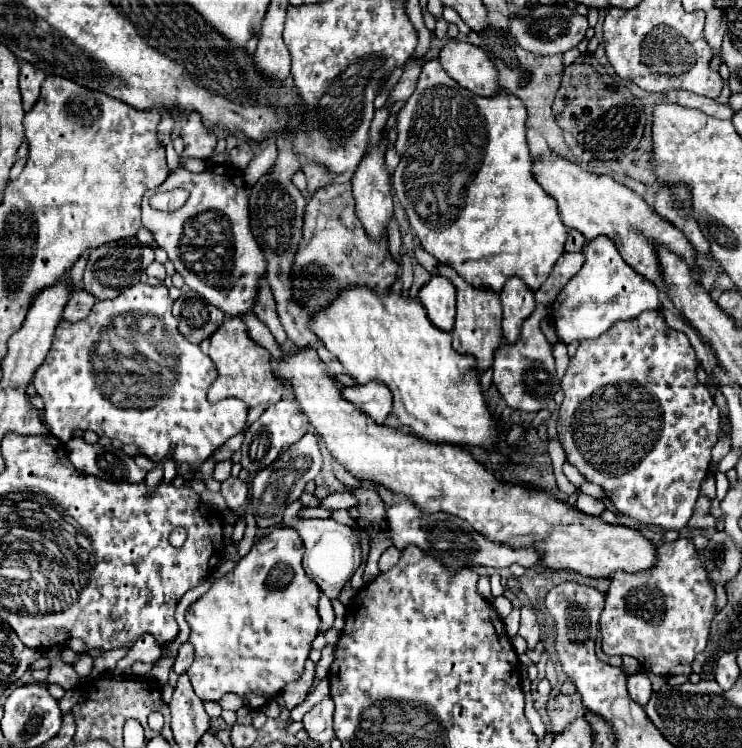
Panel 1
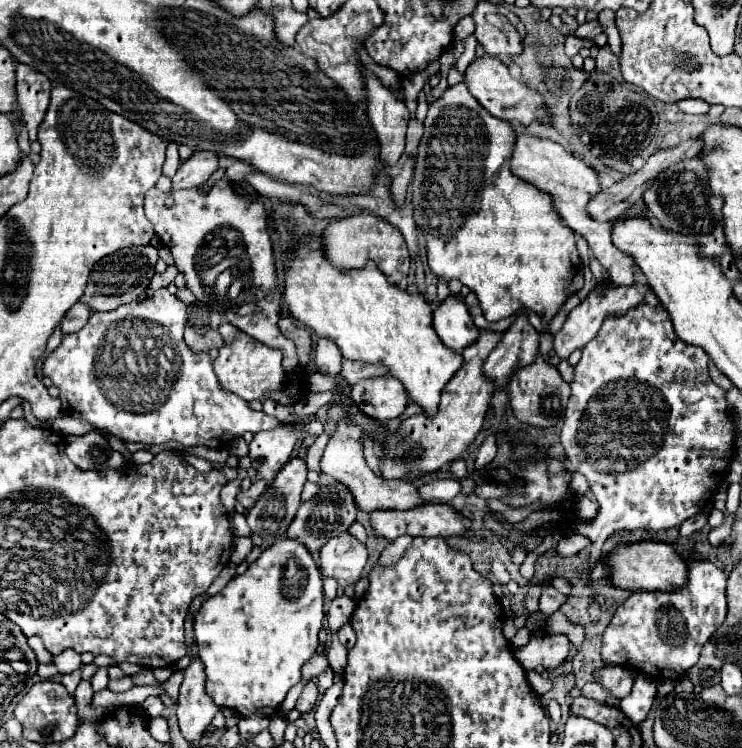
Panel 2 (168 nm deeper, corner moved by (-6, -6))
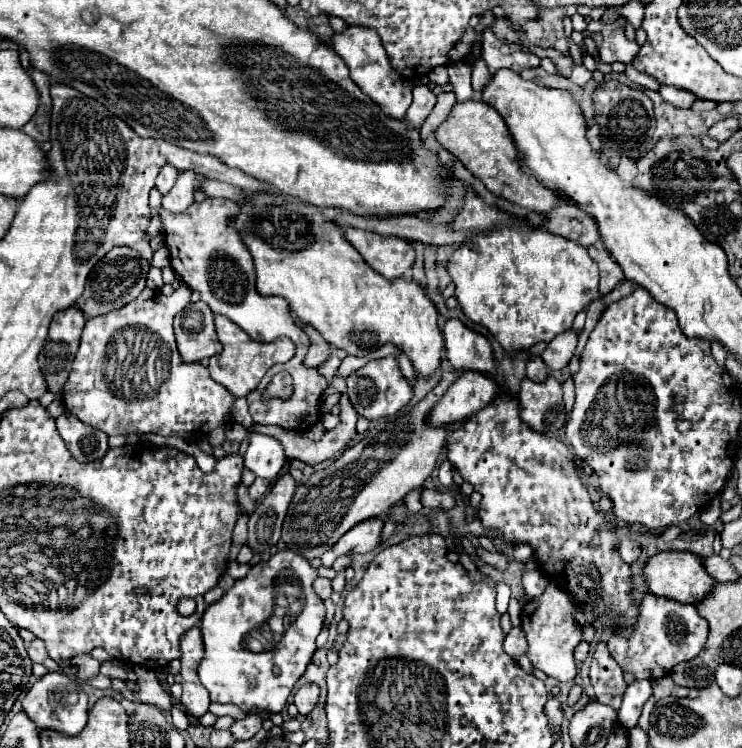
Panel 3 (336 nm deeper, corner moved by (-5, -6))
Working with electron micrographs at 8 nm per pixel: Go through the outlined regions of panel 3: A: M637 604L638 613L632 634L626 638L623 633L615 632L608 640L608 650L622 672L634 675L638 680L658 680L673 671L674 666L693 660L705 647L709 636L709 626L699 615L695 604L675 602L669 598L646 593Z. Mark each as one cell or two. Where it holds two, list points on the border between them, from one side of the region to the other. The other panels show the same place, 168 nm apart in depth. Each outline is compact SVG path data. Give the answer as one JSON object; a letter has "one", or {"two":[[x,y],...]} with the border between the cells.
{"A":"one"}

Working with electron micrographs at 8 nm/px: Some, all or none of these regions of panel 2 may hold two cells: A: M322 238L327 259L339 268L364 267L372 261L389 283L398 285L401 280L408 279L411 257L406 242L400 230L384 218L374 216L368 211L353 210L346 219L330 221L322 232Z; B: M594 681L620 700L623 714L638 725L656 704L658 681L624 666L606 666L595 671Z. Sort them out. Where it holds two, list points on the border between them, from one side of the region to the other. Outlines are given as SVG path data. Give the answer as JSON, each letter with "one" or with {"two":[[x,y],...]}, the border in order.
{"A":"one","B":{"two":[[635,672],[630,692],[621,700]]}}

